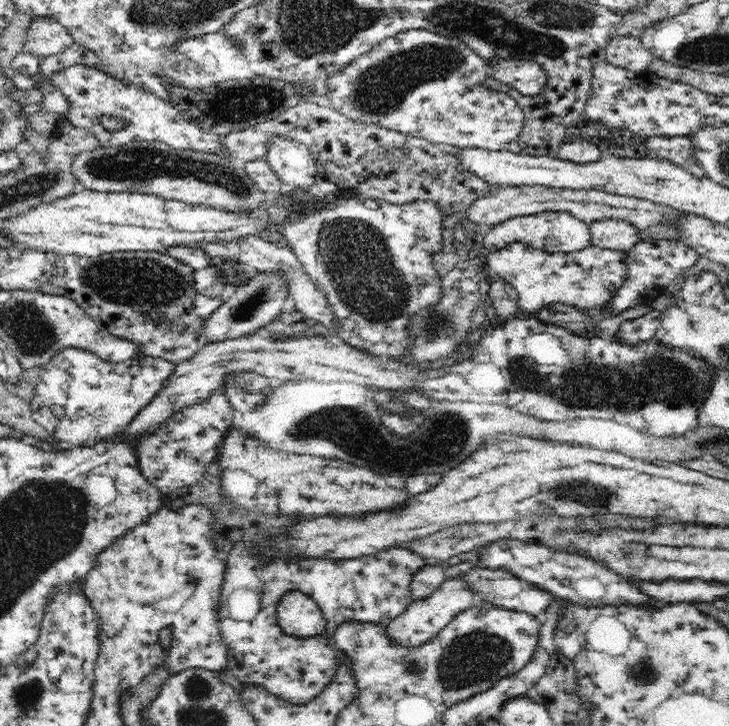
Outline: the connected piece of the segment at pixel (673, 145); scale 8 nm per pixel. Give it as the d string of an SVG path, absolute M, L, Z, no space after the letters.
M650 137L640 142L640 148L632 148L640 155L668 160L690 171L694 176L705 176L693 159L693 146L688 137Z

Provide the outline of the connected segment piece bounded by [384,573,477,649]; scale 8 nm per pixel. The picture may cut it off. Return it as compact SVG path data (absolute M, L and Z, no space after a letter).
M451 573L451 577L432 596L423 601L414 601L406 611L384 626L384 633L392 643L404 649L422 646L429 643L439 632L444 631L456 615L477 603L472 596L466 583Z

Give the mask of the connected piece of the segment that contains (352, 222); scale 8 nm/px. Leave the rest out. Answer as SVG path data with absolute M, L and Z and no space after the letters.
M358 197L357 199L342 201L335 207L330 205L329 207L316 209L309 215L306 215L304 220L286 226L282 234L285 244L293 250L304 272L310 277L310 281L316 285L320 294L324 295L324 299L326 299L326 303L330 307L330 313L332 313L332 318L330 318L332 334L336 334L342 342L358 351L362 351L362 353L366 353L366 355L370 355L370 357L378 357L398 363L412 363L413 334L411 334L411 326L413 325L413 318L418 313L426 311L427 308L438 306L444 296L442 277L438 275L436 268L434 268L434 254L438 254L438 252L444 250L449 251L457 246L451 235L451 226L452 223L445 217L444 213L438 208L438 205L432 201L418 201L412 204L395 205L394 203L381 201L380 199L370 200Z

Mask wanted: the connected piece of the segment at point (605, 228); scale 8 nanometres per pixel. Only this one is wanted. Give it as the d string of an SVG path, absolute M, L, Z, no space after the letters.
M602 220L591 224L591 244L603 249L629 251L644 235L630 224L618 220Z

